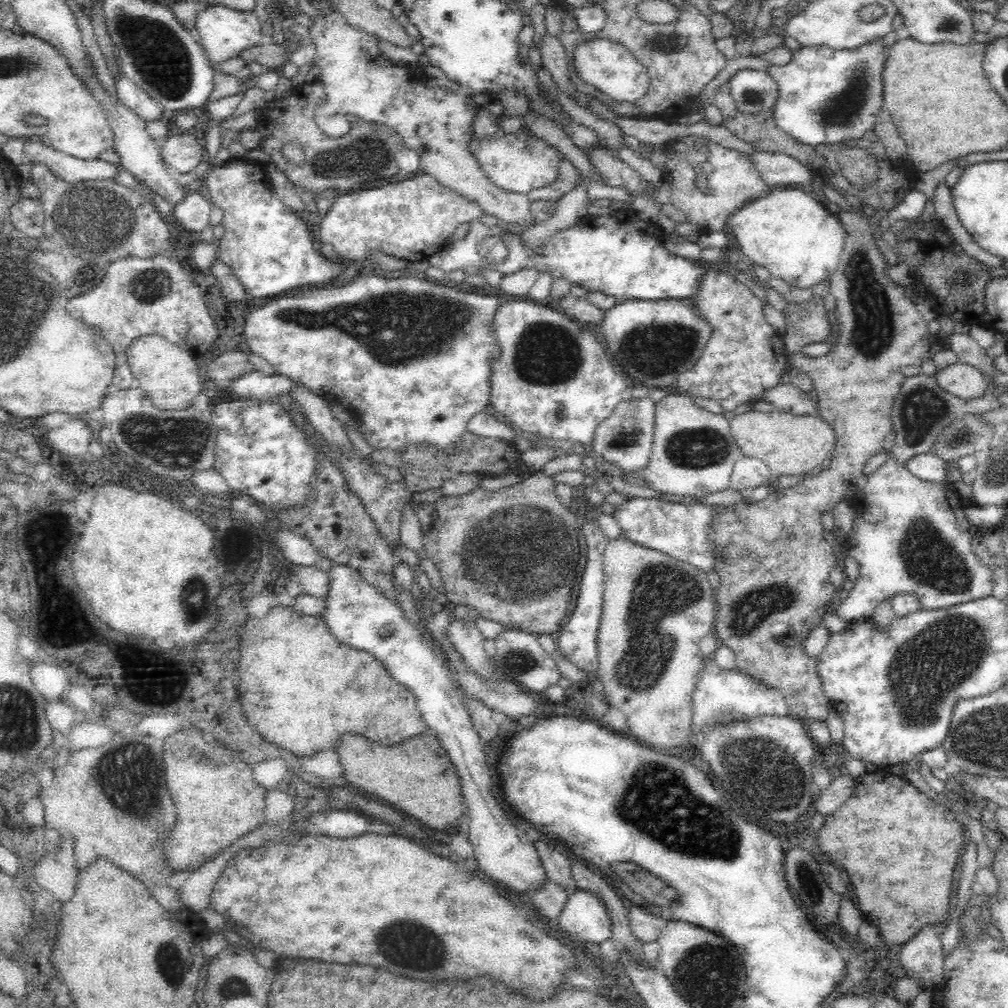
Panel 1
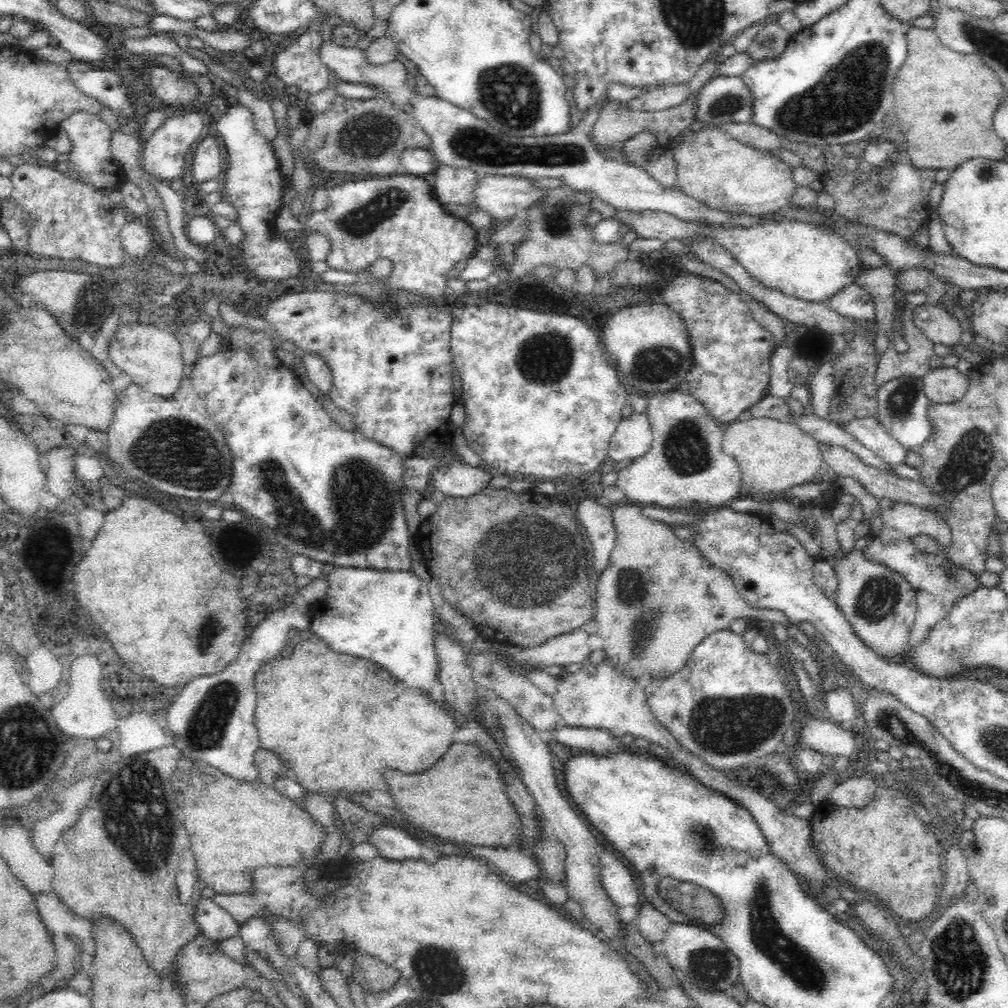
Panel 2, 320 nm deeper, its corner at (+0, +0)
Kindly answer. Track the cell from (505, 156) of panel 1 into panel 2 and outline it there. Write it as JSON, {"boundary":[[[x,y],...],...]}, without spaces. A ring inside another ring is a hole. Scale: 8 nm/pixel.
{"boundary":[[[441,164],[436,165],[430,180],[441,204],[464,204],[473,208],[472,192],[477,177],[478,174],[470,169],[464,167],[456,169]]]}

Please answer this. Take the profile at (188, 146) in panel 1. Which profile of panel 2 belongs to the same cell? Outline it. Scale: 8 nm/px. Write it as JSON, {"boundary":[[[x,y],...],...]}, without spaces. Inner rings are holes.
{"boundary":[[[208,134],[201,140],[200,146],[194,152],[192,160],[192,174],[196,184],[206,182],[207,180],[221,178],[224,170],[224,160],[220,154],[220,146],[216,142],[216,136]]]}

